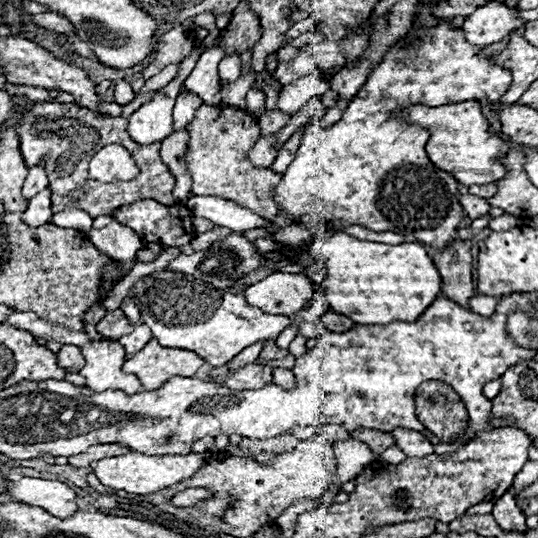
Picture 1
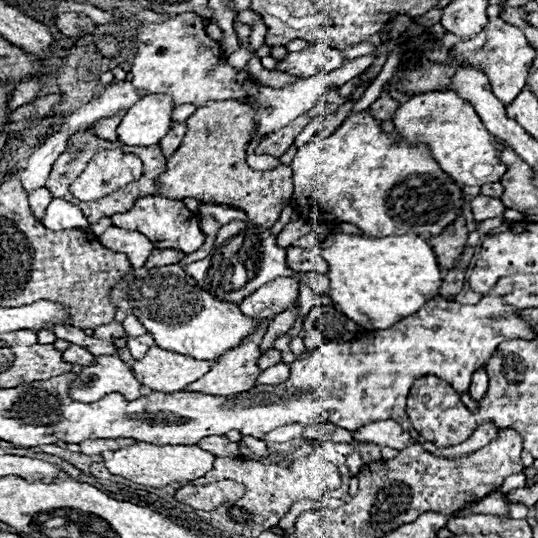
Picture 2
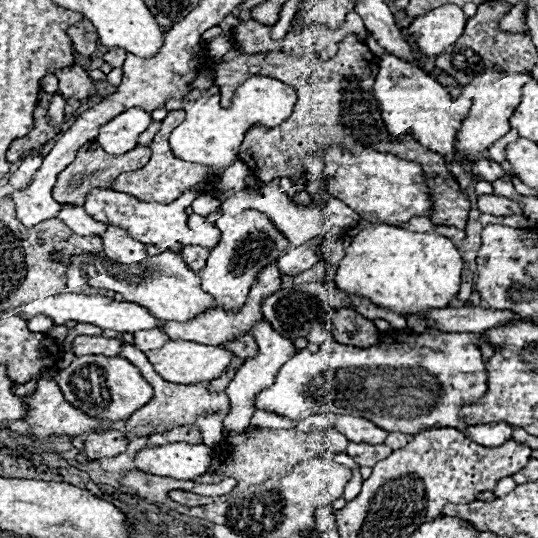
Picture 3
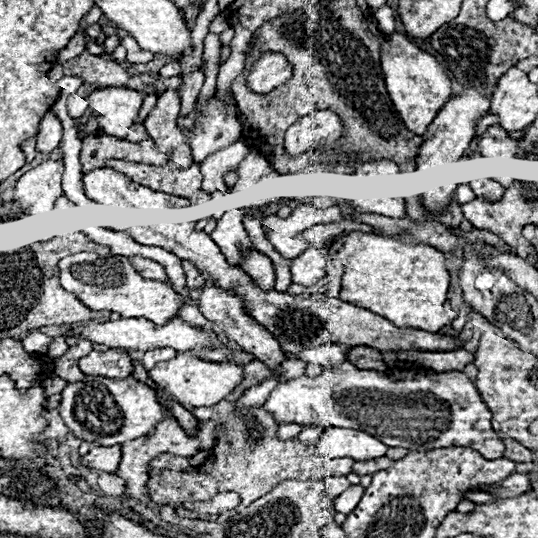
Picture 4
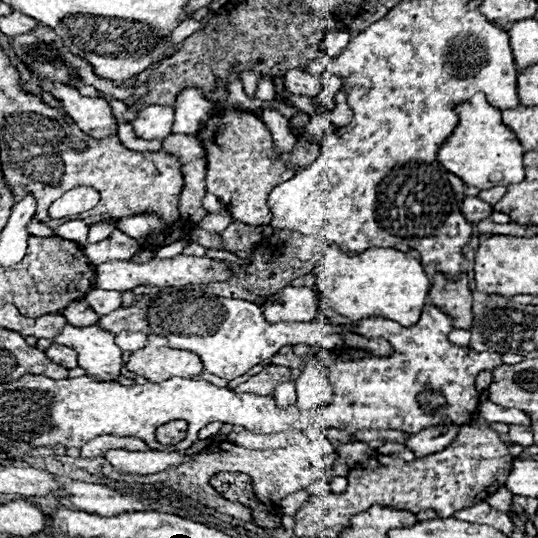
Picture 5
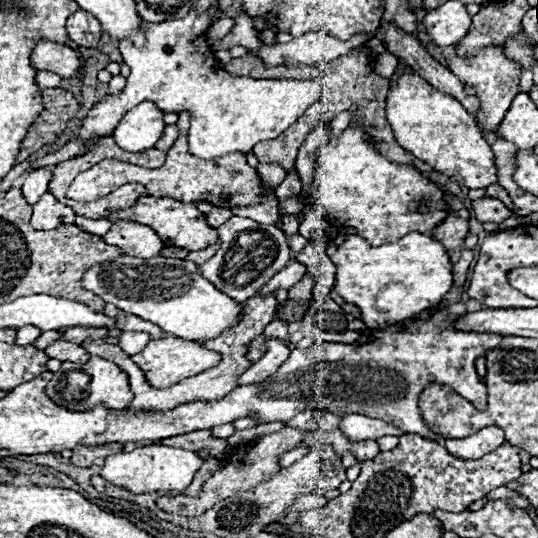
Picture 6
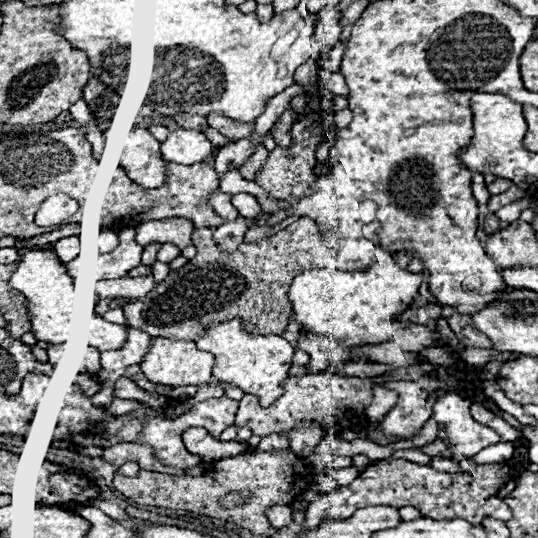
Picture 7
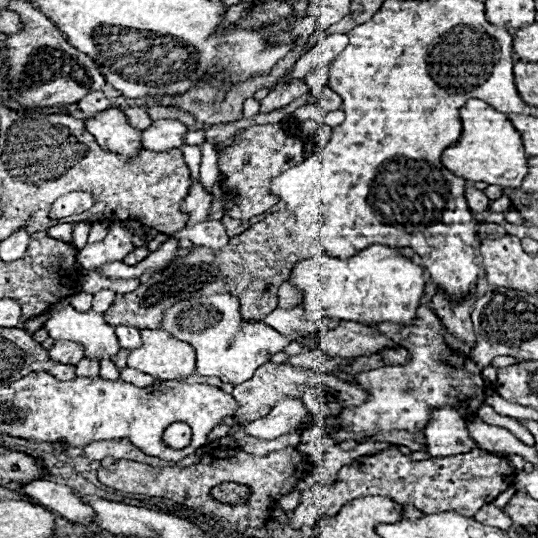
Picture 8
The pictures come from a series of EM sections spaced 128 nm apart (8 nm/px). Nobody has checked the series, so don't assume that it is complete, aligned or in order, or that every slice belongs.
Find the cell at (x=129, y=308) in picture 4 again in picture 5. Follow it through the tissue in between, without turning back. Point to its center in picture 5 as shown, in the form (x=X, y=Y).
(x=230, y=334)

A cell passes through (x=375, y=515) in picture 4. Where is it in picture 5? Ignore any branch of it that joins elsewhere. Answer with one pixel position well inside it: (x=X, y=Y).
(x=477, y=465)

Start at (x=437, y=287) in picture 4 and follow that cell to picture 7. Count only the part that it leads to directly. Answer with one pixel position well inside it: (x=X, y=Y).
(x=371, y=307)

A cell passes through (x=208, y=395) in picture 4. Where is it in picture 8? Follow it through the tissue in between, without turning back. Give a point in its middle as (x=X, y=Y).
(x=162, y=356)

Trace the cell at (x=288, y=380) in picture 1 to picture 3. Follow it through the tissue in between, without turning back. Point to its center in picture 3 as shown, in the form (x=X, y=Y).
(x=260, y=372)

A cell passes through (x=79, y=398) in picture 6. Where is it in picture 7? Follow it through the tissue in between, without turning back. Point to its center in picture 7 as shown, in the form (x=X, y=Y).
(x=53, y=300)

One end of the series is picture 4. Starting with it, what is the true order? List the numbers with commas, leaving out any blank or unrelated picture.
4, 3, 6, 2, 1, 5, 8, 7

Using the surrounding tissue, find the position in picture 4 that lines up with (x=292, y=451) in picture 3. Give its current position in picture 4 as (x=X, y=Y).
(x=291, y=467)

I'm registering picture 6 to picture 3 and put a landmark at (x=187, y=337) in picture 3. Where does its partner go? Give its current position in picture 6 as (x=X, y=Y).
(x=183, y=339)

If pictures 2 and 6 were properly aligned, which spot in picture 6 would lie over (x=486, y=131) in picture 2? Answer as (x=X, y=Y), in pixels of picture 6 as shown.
(x=483, y=137)

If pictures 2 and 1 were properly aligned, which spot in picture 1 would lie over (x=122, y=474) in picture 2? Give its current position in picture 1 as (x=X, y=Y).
(x=110, y=487)

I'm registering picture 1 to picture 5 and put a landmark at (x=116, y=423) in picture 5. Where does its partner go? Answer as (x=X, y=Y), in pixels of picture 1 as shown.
(x=111, y=430)

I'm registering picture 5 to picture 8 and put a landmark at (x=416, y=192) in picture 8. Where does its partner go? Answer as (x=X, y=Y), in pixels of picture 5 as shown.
(x=417, y=198)

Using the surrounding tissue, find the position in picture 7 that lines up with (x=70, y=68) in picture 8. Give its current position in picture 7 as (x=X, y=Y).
(x=63, y=74)

